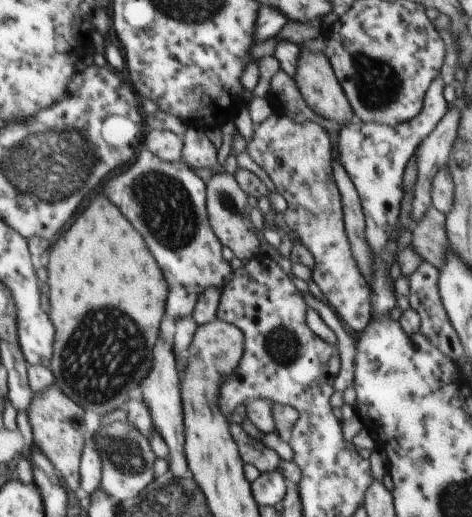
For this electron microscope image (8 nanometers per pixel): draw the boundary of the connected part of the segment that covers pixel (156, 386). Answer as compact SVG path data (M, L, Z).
M158 338L156 346L154 346L154 364L152 364L152 370L150 370L148 376L144 377L144 380L141 380L138 395L149 410L155 430L162 436L170 450L168 456L169 471L176 478L189 474L186 457L184 456L185 424L181 401L181 380L182 372L178 368L178 360L173 349L173 344L166 342L164 338Z

